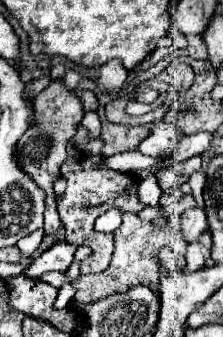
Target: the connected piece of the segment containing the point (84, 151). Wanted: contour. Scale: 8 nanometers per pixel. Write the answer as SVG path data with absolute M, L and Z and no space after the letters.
M80 124L76 136L70 138L68 142L68 158L60 166L60 172L66 176L68 186L62 198L58 198L58 212L62 218L62 224L66 228L66 242L74 246L88 246L92 252L80 262L80 272L82 274L94 274L102 272L108 268L112 250L114 250L114 238L112 234L100 234L94 230L94 220L112 210L118 208L122 212L140 212L146 208L138 200L138 186L140 178L130 172L118 172L118 170L108 170L104 168L104 156L102 154L102 140L100 138L90 138L88 130Z

